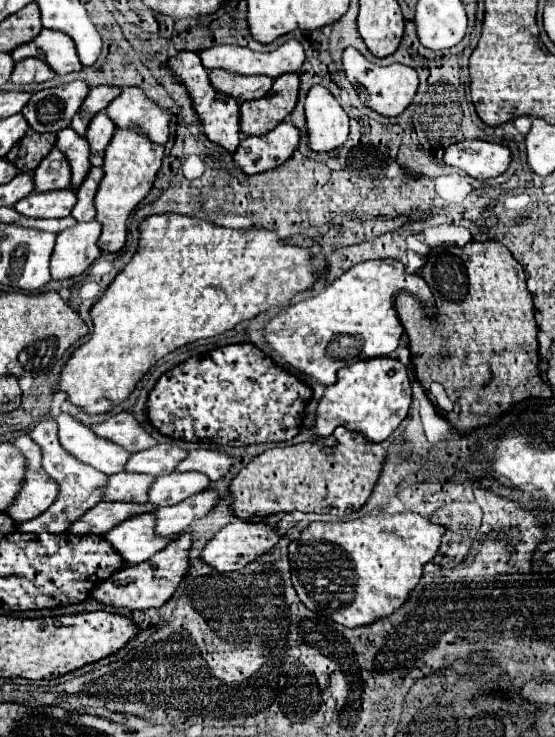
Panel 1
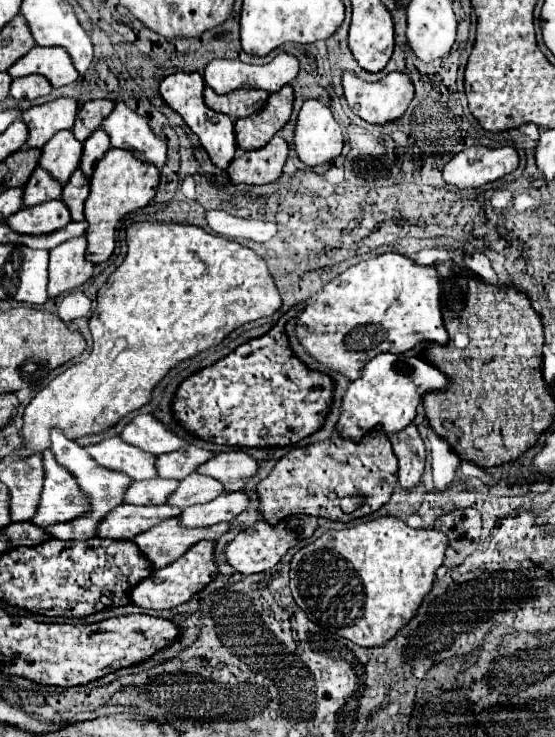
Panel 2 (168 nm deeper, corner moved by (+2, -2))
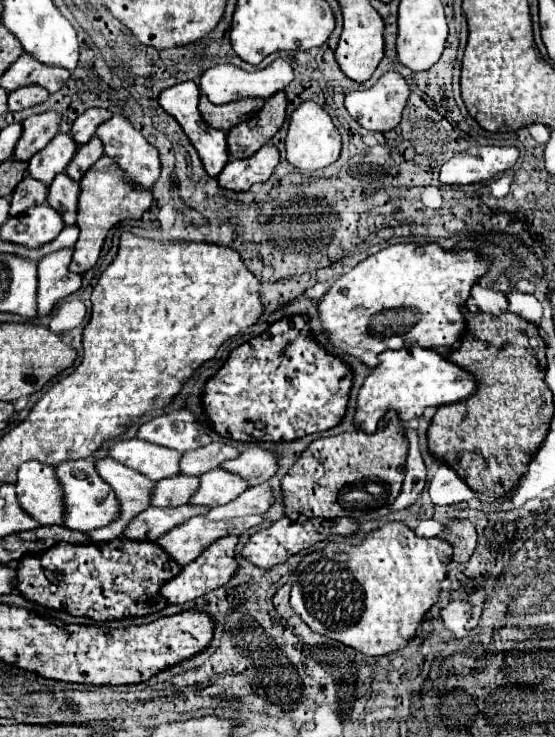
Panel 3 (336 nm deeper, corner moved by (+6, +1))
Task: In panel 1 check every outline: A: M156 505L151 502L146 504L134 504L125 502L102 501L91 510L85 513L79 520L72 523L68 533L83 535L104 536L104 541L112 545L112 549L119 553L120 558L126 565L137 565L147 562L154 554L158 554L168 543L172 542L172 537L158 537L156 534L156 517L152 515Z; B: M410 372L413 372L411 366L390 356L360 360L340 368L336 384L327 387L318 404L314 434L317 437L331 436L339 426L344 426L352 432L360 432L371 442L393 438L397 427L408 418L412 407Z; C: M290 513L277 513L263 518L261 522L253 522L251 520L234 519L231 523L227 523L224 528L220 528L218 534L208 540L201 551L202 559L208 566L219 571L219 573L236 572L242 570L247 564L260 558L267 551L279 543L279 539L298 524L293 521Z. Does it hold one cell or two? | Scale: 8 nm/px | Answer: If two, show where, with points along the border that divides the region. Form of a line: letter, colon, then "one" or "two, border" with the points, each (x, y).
A: two, border (151, 513), (133, 515), (121, 521), (103, 535)
B: one
C: one

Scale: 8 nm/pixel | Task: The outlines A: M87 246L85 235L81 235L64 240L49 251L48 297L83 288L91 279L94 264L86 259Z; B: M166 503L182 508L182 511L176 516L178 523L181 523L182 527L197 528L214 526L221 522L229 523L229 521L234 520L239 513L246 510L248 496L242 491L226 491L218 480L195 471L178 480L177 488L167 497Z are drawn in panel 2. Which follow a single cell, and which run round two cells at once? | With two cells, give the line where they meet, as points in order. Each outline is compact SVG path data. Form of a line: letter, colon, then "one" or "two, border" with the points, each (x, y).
A: one
B: two, border (225, 490), (222, 494), (208, 501), (188, 505), (182, 509)

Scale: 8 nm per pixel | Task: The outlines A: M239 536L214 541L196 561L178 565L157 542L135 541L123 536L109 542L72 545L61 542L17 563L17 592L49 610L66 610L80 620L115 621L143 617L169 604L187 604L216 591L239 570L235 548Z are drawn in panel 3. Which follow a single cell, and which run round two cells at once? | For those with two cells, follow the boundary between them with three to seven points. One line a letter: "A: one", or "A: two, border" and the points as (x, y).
A: two, border (182, 566), (160, 588), (160, 593), (169, 603)

